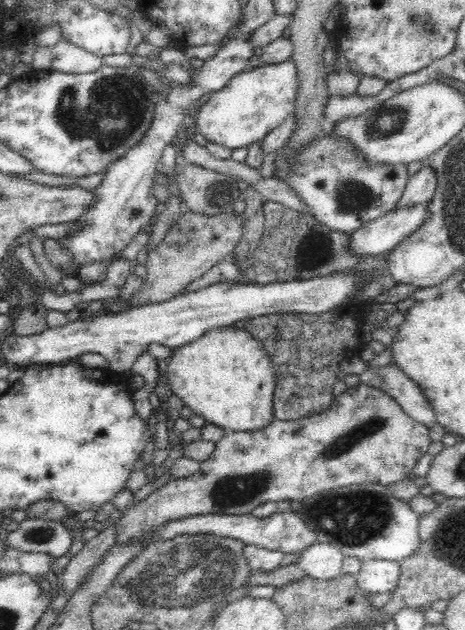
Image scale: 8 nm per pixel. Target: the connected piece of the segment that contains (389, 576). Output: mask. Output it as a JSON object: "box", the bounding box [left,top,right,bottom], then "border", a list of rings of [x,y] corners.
{"box":[356,560,401,593],"border":[[[366,560],[362,561],[356,582],[367,593],[392,592],[398,586],[400,574],[401,566],[397,561]]]}

